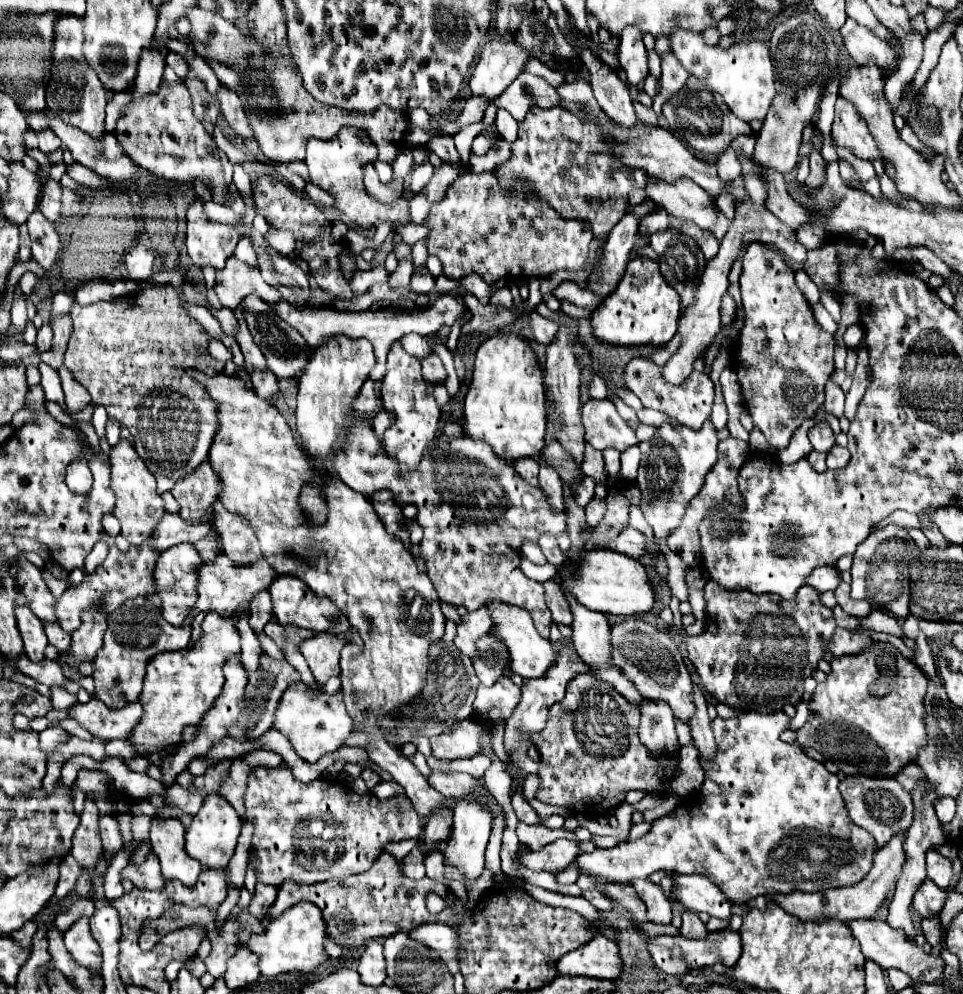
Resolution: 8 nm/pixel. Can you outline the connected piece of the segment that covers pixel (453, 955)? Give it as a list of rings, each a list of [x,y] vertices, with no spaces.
[[[425,923],[413,929],[411,933],[413,939],[429,945],[439,953],[439,957],[445,961],[449,967],[451,975],[459,971],[459,929],[445,925],[445,923]]]

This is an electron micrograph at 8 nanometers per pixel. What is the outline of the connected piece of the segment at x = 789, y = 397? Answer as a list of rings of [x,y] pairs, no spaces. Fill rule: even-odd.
[[[753,241],[747,247],[747,253],[743,257],[743,273],[739,277],[739,285],[749,285],[749,292],[743,294],[743,327],[739,331],[739,339],[735,343],[735,373],[739,377],[743,399],[747,405],[749,415],[753,417],[753,425],[765,435],[765,439],[775,447],[783,449],[787,447],[793,431],[801,425],[803,419],[815,417],[817,407],[823,403],[823,387],[829,375],[833,373],[833,351],[835,351],[835,339],[831,333],[823,331],[813,313],[811,307],[807,309],[807,301],[803,293],[799,291],[791,265],[771,247]]]

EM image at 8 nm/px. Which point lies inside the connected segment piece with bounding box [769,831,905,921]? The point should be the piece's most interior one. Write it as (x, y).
(861, 901)

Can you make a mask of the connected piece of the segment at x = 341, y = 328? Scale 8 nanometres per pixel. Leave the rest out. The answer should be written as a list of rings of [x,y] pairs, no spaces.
[[[439,295],[437,301],[425,309],[419,307],[383,307],[379,311],[339,311],[339,309],[331,309],[331,307],[323,307],[323,309],[315,309],[315,307],[293,307],[287,301],[279,301],[277,305],[269,305],[271,309],[277,311],[277,315],[289,323],[291,327],[295,327],[303,339],[307,341],[307,345],[311,349],[319,347],[321,343],[325,343],[327,339],[335,339],[335,335],[347,335],[349,339],[369,339],[373,349],[375,349],[376,364],[369,374],[369,378],[373,381],[380,381],[386,373],[386,360],[389,345],[395,343],[401,335],[405,333],[419,333],[419,335],[433,335],[437,333],[439,327],[443,325],[453,325],[461,319],[469,319],[471,311],[453,295]]]

